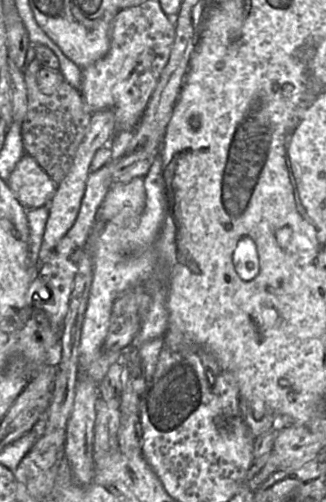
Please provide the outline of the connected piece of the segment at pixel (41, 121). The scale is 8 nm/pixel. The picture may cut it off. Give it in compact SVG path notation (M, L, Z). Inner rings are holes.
M37 58L23 68L28 106L22 124L22 142L25 154L32 156L57 186L70 170L92 112L85 105L79 90L68 82L63 82L54 94L43 94L37 84L37 73L41 68Z

